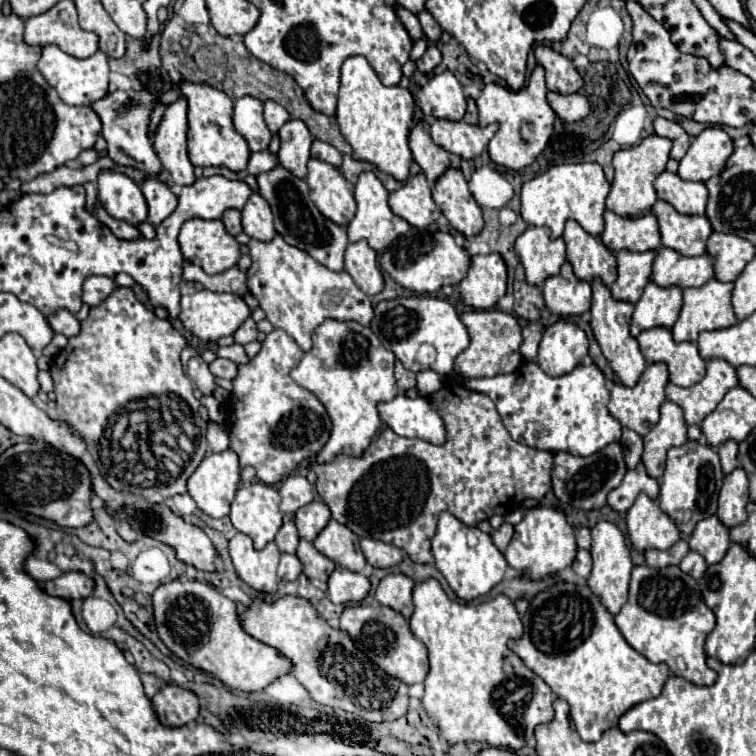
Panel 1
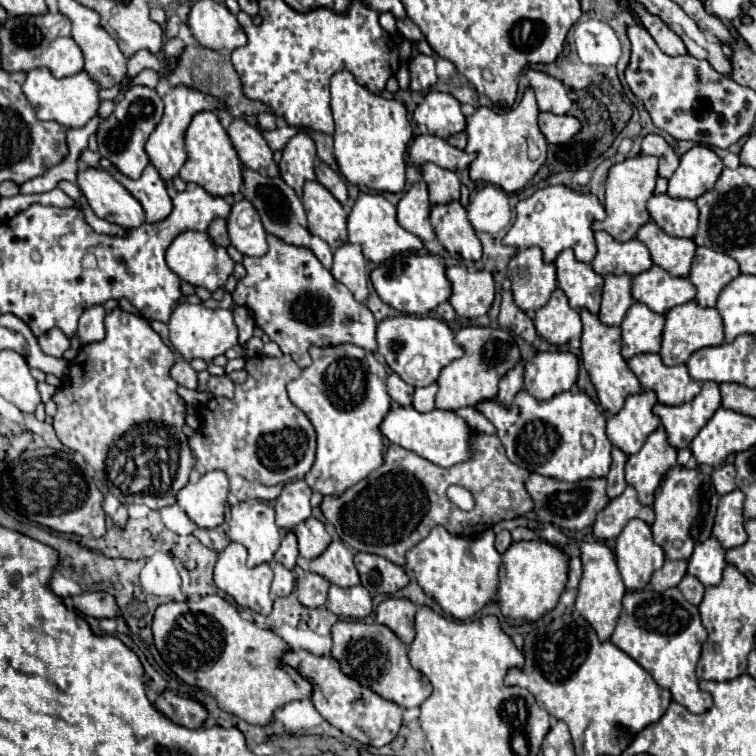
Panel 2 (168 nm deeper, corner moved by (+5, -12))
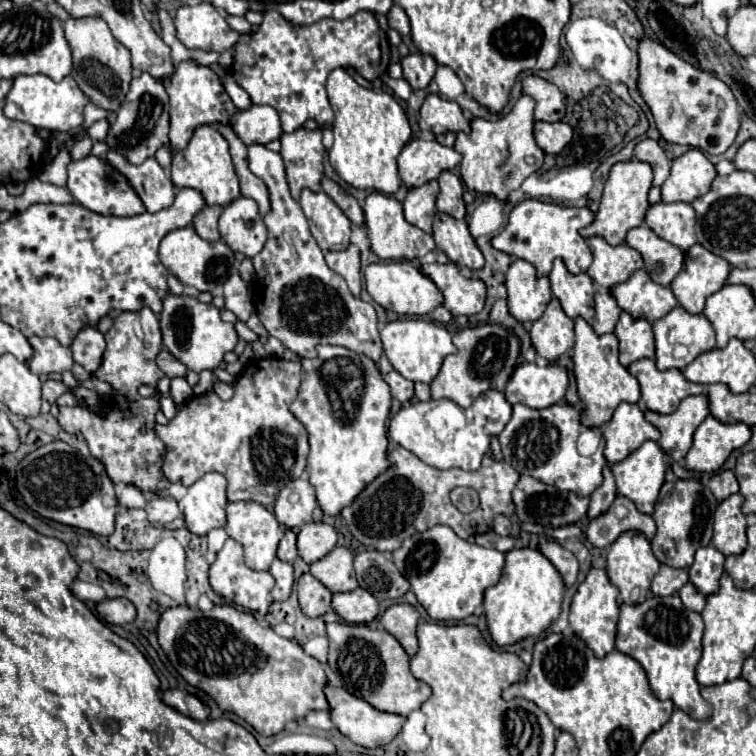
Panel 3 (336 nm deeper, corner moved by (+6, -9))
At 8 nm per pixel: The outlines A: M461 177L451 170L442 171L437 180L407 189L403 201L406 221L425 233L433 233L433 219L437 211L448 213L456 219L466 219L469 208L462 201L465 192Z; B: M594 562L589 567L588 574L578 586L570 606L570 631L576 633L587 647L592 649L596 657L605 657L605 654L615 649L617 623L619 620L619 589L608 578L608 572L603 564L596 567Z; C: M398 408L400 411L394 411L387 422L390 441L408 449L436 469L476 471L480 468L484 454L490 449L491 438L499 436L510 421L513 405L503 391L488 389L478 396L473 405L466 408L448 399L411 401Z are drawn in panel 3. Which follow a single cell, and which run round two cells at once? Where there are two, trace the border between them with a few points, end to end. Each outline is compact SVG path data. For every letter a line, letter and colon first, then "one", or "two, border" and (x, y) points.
A: two, border (437, 179), (438, 192), (434, 201), (434, 206), (437, 210)
B: one
C: one

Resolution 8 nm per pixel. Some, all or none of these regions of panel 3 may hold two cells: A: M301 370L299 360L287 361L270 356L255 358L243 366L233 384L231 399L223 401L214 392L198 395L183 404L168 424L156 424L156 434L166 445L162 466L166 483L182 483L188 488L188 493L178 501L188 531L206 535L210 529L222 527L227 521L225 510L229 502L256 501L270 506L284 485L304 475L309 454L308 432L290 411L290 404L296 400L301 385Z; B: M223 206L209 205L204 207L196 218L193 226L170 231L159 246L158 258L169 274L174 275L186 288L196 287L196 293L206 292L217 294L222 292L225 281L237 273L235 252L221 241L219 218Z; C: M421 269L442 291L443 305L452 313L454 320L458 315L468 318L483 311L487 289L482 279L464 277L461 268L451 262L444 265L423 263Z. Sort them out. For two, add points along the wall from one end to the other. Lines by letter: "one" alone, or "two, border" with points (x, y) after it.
A: two, border (187, 487), (206, 472), (216, 471), (226, 482), (228, 502)
B: two, border (193, 226), (203, 238), (220, 240)
C: one

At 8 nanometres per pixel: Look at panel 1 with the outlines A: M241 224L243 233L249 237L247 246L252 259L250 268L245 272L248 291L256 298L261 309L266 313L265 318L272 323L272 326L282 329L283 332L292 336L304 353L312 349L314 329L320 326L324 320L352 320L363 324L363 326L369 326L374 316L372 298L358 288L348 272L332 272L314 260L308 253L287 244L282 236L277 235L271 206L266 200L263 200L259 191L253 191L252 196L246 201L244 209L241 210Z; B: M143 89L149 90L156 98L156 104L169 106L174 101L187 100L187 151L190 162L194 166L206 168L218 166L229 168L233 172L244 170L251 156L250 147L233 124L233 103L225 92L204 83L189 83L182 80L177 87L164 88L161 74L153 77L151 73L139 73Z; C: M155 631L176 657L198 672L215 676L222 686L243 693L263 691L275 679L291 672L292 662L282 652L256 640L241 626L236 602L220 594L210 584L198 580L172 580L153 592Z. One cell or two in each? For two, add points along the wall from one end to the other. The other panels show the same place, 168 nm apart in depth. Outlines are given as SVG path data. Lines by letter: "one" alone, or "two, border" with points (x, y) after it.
A: two, border (276, 235), (265, 241), (255, 238), (249, 239)
B: one
C: one

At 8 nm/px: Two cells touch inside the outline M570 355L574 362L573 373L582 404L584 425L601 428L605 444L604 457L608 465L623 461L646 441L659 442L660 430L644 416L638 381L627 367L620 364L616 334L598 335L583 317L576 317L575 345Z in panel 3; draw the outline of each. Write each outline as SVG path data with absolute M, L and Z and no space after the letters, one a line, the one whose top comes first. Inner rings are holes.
M583 317L575 319L575 345L571 351L573 373L578 396L582 404L583 422L586 426L601 428L612 419L614 410L622 402L637 403L641 400L640 385L627 367L619 361L619 341L616 334L598 335Z
M622 402L610 421L601 426L604 438L604 457L607 464L619 463L644 442L659 442L660 430L644 416L642 403Z

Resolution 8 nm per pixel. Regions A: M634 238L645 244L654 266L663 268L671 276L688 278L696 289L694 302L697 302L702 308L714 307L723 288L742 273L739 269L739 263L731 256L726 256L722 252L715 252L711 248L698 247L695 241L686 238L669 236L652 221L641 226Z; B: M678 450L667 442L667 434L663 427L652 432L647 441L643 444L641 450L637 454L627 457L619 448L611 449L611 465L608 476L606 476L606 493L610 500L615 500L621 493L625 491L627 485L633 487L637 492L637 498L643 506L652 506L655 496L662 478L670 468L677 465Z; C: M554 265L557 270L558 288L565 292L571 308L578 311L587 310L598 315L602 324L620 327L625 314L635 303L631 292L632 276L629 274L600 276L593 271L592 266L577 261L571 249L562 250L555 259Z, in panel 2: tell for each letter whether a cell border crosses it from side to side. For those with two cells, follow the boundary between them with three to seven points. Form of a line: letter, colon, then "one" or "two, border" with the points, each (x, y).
A: two, border (698, 247), (694, 251), (690, 269), (686, 276)
B: two, border (627, 457), (624, 463), (624, 480), (628, 484)
C: two, border (604, 277), (601, 296), (598, 314)

